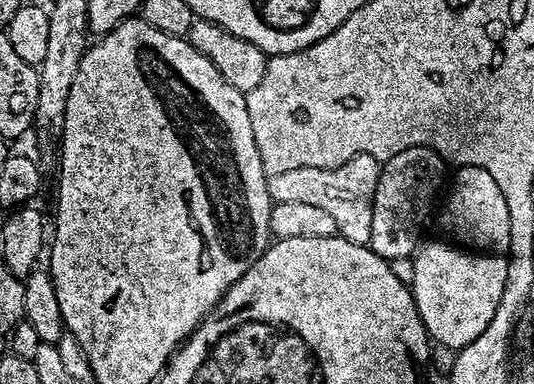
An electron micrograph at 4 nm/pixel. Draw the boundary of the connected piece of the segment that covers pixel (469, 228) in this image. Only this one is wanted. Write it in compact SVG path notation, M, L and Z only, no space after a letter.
M460 166L454 172L447 207L438 211L439 235L435 242L424 241L413 255L414 279L410 288L428 339L448 346L451 352L458 352L463 346L473 344L473 340L489 328L489 320L493 320L493 312L497 312L497 304L501 304L509 254L509 207L505 204L505 196L501 196L499 182L493 180L485 168Z

